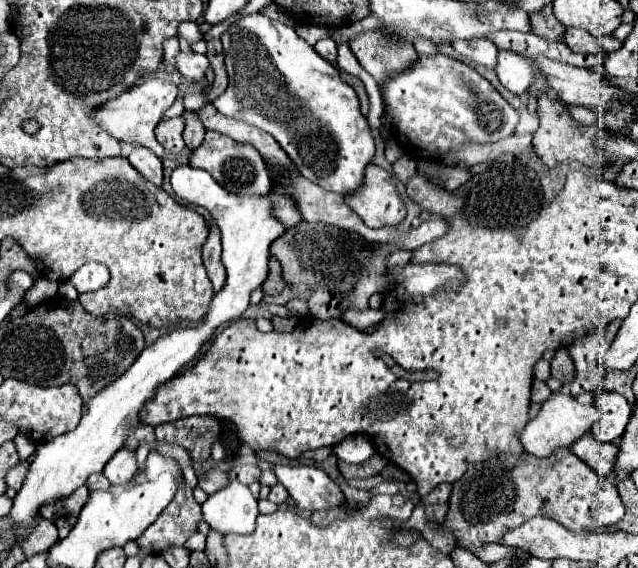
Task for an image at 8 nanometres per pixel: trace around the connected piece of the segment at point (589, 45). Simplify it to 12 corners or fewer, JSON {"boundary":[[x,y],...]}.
{"boundary":[[568,28],[564,44],[578,54],[608,54],[622,42],[594,38],[584,28]]}

